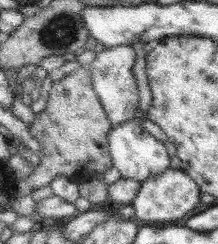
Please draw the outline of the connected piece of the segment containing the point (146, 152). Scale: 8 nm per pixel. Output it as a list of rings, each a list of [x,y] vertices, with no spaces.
[[[137,119],[112,126],[107,139],[112,166],[119,170],[123,178],[143,182],[169,168],[170,157],[165,150],[165,145],[151,136]]]

